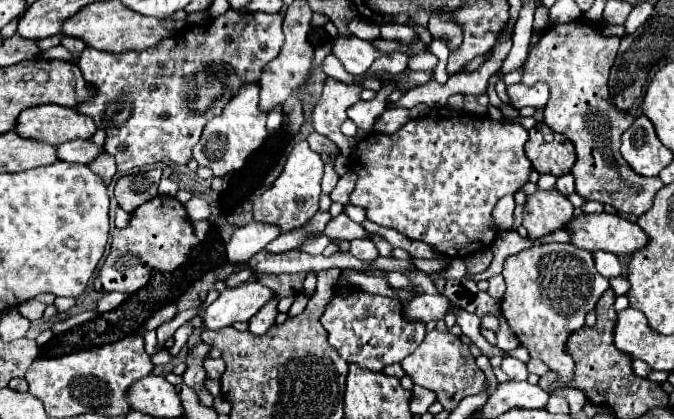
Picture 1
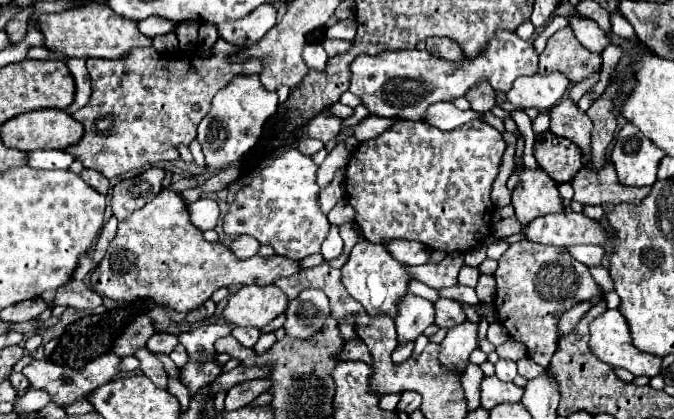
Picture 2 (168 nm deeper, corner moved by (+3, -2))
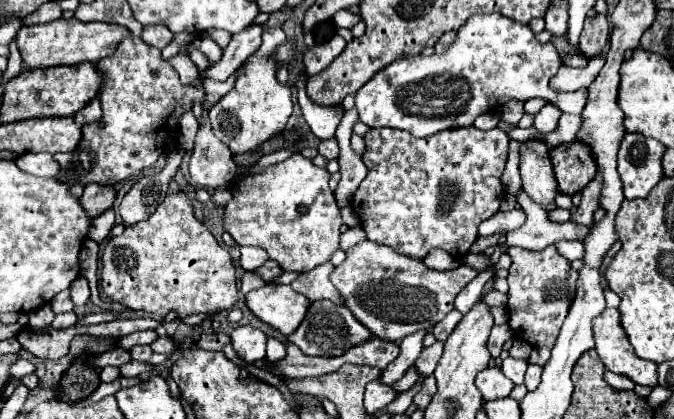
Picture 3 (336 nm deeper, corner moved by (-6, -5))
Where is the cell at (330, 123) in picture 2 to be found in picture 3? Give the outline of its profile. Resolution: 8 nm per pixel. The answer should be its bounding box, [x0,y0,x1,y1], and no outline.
[318,137,340,161]

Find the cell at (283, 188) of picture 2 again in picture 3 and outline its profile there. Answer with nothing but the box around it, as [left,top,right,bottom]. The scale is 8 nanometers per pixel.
[224,153,340,271]

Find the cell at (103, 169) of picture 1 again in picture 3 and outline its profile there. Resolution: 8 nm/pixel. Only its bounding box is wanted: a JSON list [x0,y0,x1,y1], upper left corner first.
[82,183,116,215]

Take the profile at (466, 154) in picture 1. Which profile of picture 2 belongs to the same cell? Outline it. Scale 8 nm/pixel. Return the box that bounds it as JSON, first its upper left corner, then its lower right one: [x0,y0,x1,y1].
[347,120,505,254]

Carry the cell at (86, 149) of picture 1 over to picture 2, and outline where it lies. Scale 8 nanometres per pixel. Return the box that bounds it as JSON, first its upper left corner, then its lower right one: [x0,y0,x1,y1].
[27,150,73,170]

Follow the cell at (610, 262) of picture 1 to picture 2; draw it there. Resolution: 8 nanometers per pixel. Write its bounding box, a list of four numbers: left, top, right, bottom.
[567,246,605,266]

